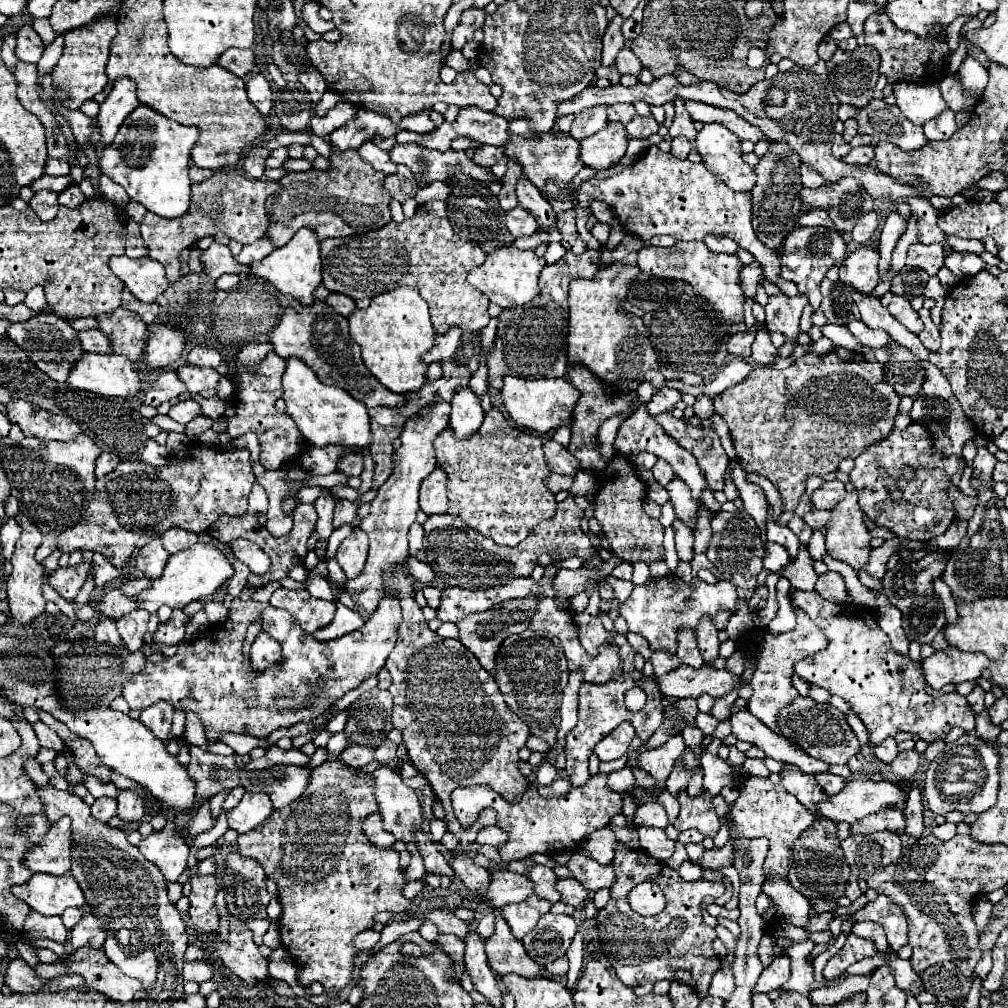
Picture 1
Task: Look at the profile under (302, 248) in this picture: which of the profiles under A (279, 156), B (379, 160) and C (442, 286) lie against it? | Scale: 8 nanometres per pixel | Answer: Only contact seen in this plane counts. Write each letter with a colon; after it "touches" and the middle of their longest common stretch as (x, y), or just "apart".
A: apart
B: apart
C: touches (321, 262)

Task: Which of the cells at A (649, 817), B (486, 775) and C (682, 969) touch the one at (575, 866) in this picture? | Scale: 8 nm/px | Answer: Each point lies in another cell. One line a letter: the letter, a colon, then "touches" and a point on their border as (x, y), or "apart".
A: apart
B: apart
C: touches (614, 875)

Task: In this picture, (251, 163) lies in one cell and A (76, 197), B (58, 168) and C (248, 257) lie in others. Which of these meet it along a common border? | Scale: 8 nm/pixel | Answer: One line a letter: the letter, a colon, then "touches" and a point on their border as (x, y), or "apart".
A: apart
B: apart
C: apart

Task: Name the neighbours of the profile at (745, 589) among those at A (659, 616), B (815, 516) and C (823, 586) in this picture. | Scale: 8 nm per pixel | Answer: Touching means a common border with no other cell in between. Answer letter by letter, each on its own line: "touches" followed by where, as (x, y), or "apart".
A: touches (733, 584)
B: apart
C: apart

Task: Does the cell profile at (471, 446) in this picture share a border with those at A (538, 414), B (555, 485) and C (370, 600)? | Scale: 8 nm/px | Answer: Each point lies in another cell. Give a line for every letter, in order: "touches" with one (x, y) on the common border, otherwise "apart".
A: touches (522, 428)
B: touches (546, 486)
C: touches (432, 445)

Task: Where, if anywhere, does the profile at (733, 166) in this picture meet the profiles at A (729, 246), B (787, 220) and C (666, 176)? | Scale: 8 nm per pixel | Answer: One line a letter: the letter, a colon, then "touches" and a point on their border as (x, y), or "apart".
A: apart
B: touches (756, 179)
C: touches (723, 180)

